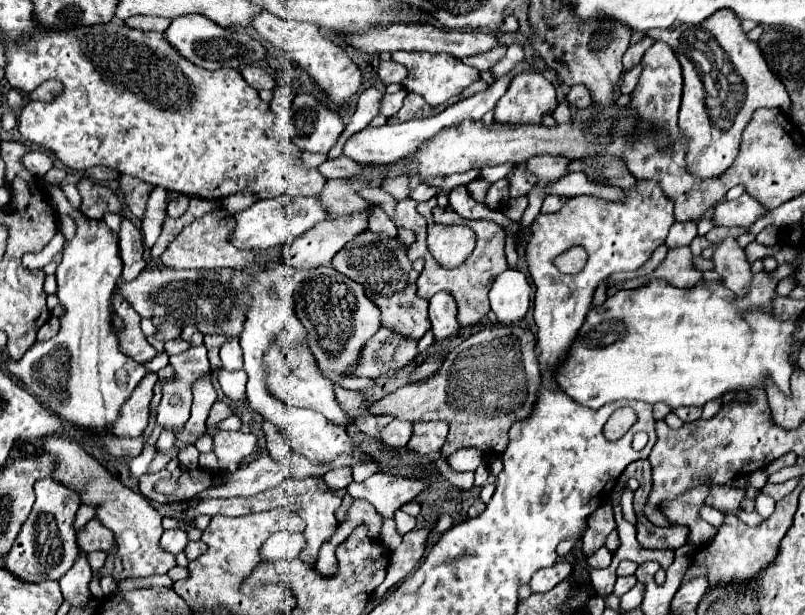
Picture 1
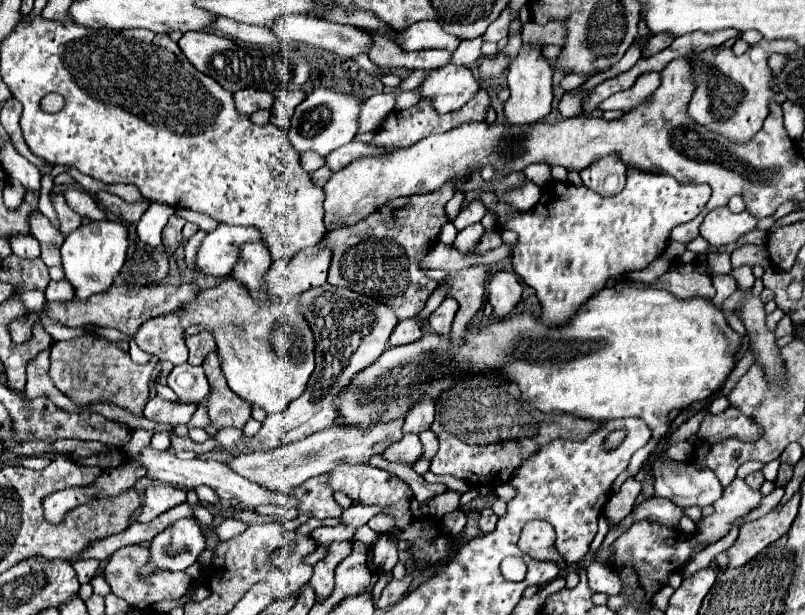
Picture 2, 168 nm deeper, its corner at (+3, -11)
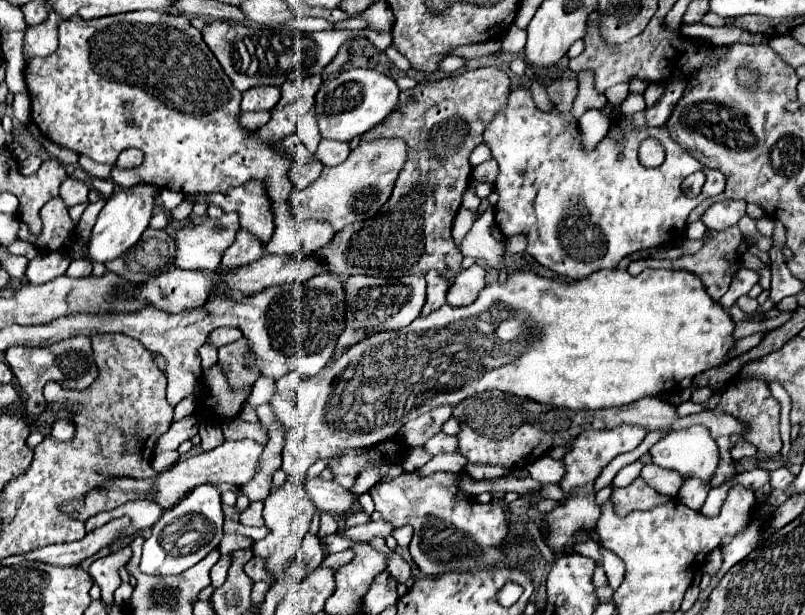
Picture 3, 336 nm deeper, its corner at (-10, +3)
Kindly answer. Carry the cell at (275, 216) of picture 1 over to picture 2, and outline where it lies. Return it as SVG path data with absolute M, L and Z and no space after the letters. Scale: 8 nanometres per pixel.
M219 224L201 242L193 268L213 278L227 276L233 272L233 266L237 262L237 252L245 242L263 242L263 238L259 230L251 226L247 228L247 226Z

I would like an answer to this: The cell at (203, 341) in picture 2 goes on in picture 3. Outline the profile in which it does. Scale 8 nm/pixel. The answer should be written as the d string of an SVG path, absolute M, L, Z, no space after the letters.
M220 327L216 328L216 330L208 336L206 344L212 344L212 346L220 348L220 346L230 344L230 342L234 342L234 340L240 340L240 338L242 338L240 330L236 330L236 328Z

